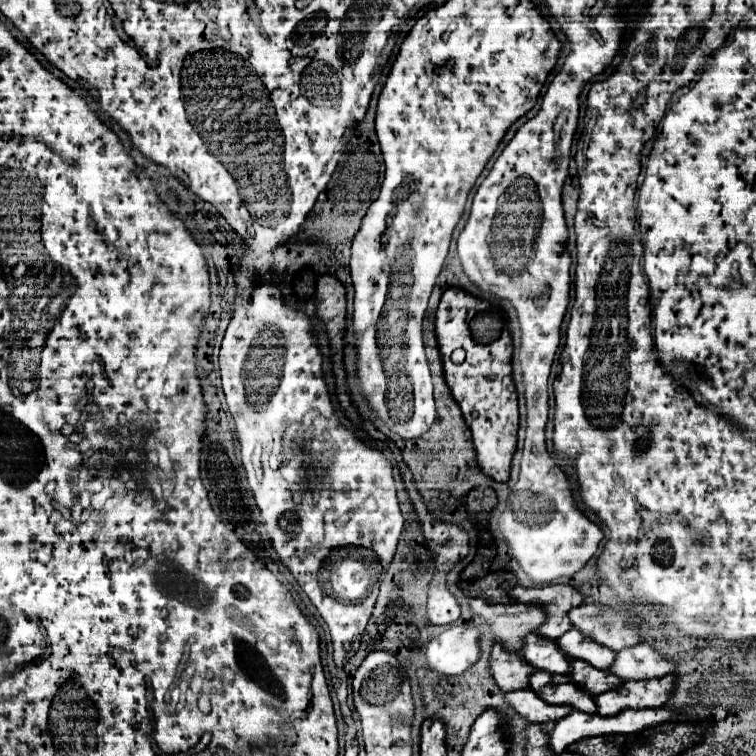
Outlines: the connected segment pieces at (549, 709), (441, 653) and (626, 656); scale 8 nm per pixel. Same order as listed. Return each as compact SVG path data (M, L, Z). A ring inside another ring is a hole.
M532 689L506 693L506 699L516 709L516 713L526 717L530 723L558 721L558 717L566 717L566 713L574 711L574 709L566 709L566 705L546 705Z
M450 627L426 647L430 669L442 675L460 675L480 659L480 629Z
M642 641L630 649L622 649L608 671L622 679L652 679L652 677L664 677L668 673L674 673L676 665L674 661L668 661L668 657L662 657L662 653L656 651L654 645Z

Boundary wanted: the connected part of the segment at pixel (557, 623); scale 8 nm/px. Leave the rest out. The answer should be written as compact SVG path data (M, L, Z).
M554 585L554 587L544 587L544 591L538 591L538 595L544 593L544 597L536 597L536 603L544 605L546 609L546 623L536 631L538 635L558 639L562 637L570 625L570 609L574 607L572 599L576 599L576 607L584 603L584 595L570 587L570 585Z

